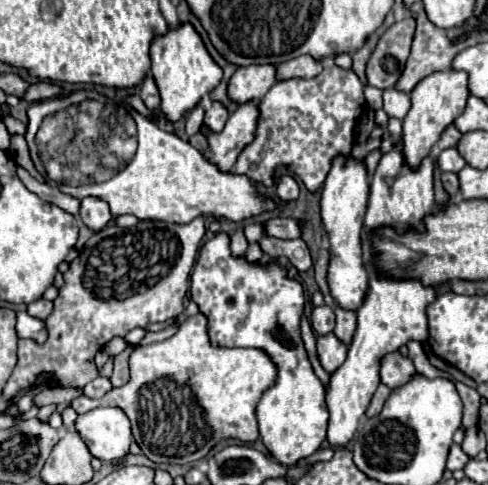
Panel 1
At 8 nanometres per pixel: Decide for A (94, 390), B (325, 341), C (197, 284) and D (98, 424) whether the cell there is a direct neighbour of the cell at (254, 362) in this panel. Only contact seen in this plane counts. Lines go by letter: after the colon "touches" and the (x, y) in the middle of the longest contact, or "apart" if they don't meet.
A: touches (98, 397)
B: apart
C: touches (245, 346)
D: touches (117, 408)

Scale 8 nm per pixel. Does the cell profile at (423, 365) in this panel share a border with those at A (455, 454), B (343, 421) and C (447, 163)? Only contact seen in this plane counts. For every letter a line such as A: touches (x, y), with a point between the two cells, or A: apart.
A: apart
B: touches (414, 340)
C: apart

